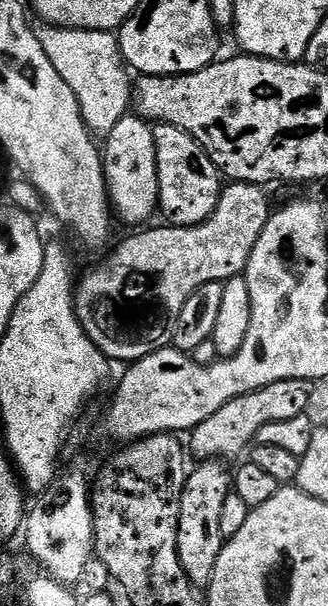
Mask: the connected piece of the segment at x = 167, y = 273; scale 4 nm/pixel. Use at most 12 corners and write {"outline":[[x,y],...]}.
{"outline":[[223,185],[195,226],[142,228],[72,290],[115,363],[171,341],[182,305],[245,271],[267,191]]}

